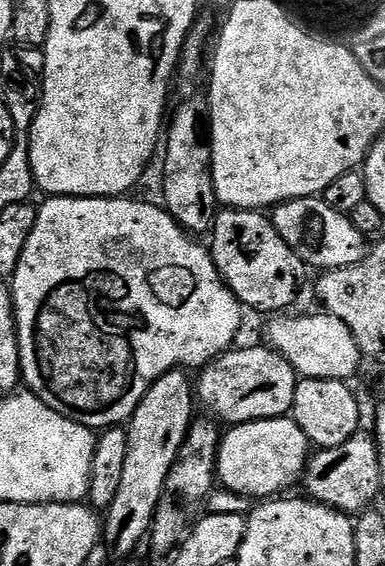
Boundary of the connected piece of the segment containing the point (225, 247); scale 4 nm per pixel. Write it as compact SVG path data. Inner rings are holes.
M220 210L216 214L210 239L209 250L215 268L244 308L283 313L298 297L305 265L301 257L297 257L297 253L293 253L293 249L281 241L281 233L277 233L263 211Z

